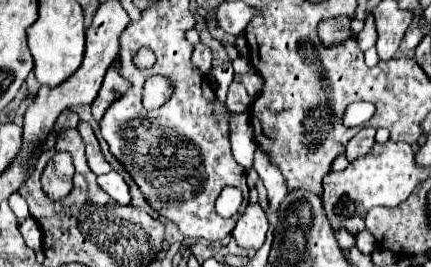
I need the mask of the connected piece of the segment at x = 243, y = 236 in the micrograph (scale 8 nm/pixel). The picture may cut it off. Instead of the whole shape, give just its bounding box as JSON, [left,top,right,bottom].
[233,203,267,251]

